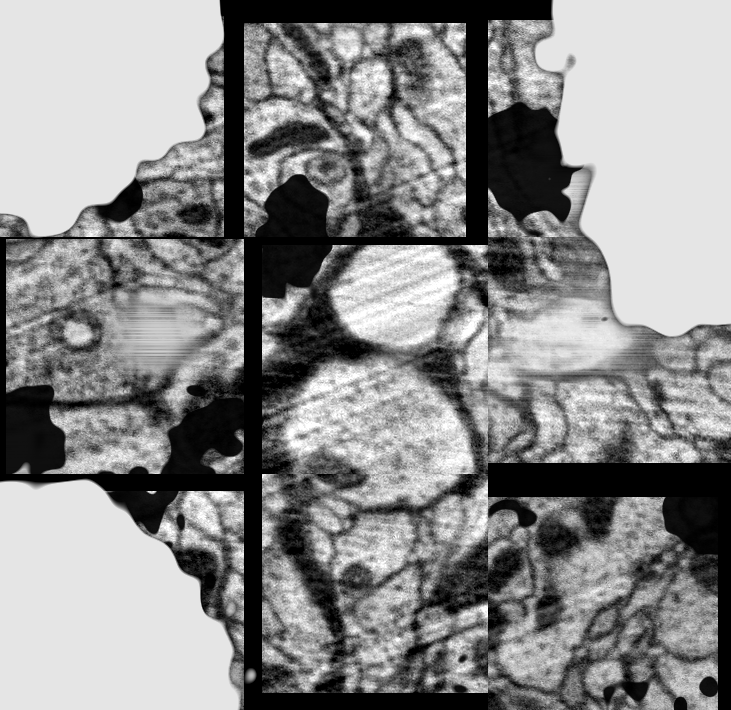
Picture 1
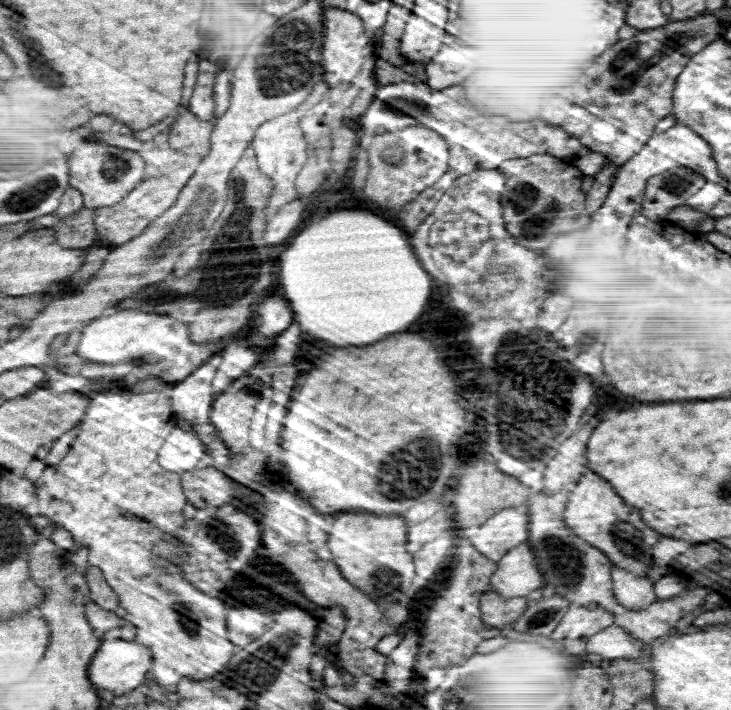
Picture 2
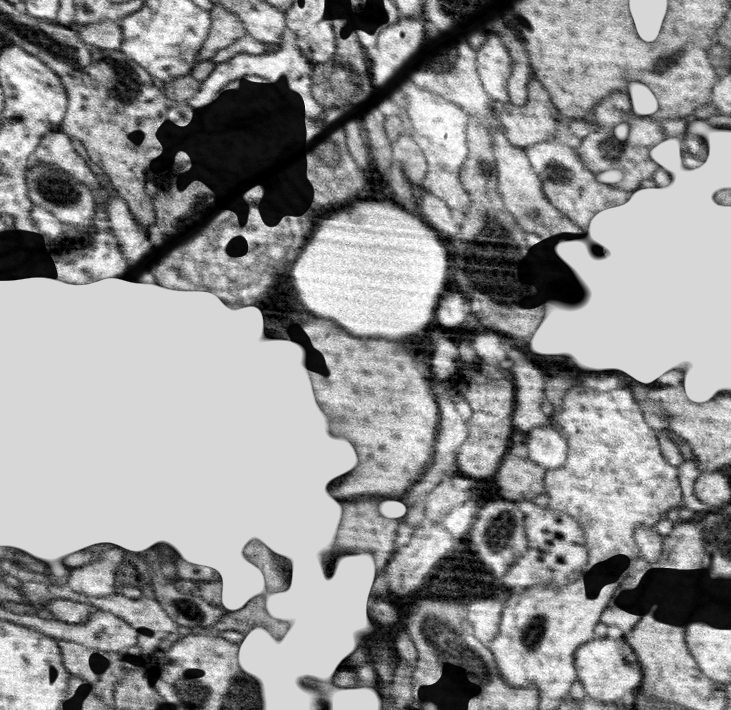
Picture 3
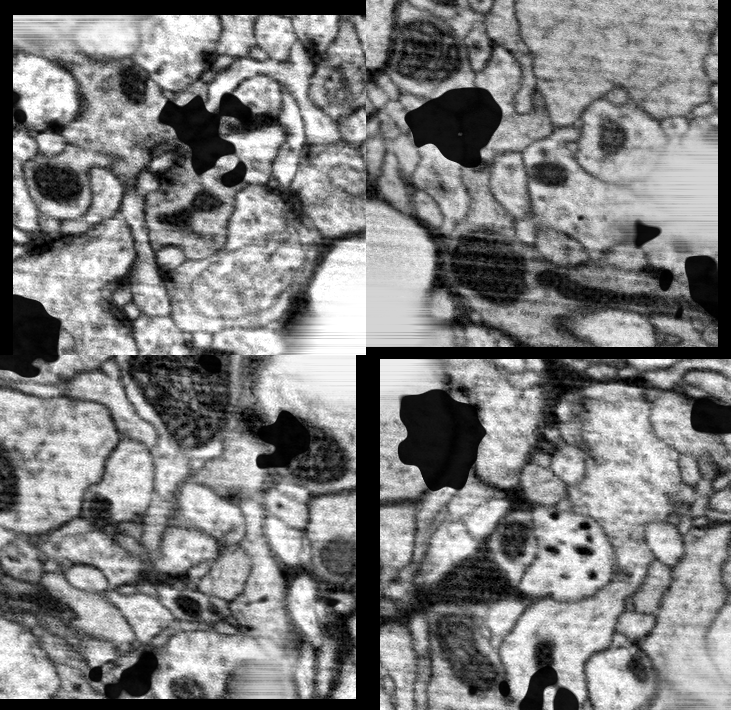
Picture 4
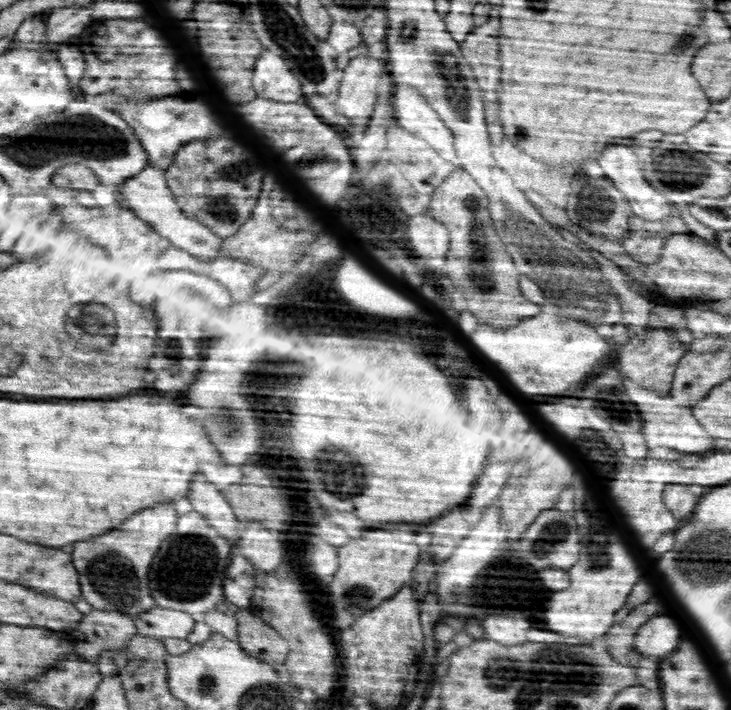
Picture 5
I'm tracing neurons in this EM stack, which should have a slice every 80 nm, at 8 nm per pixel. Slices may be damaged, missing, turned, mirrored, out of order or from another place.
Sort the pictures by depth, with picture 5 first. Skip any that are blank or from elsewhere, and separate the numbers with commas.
5, 1, 2, 3, 4

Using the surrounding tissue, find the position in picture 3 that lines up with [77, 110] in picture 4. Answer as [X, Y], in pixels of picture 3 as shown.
[72, 105]

